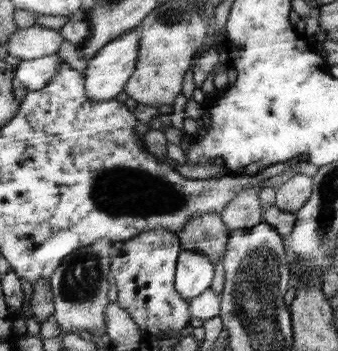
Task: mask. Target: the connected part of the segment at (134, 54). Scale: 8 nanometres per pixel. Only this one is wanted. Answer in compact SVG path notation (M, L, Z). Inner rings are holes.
M137 29L120 35L119 38L109 42L107 46L103 46L95 54L95 57L87 61L84 76L89 97L93 101L104 102L105 100L115 99L119 93L123 93L124 87L136 71L140 50L141 39Z

